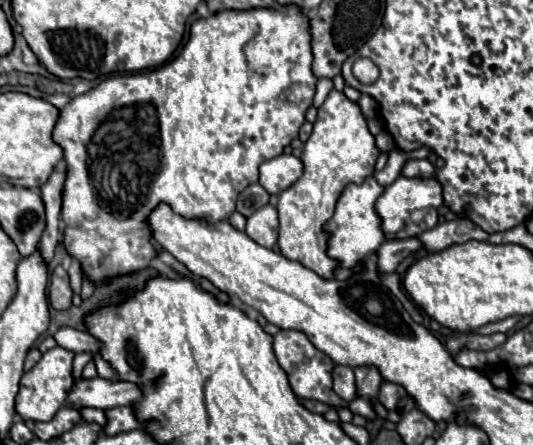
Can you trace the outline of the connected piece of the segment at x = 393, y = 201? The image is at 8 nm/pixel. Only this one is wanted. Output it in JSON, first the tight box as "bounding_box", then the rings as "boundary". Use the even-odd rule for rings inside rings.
{"bounding_box":[375,175,443,239],"boundary":[[[403,175],[393,185],[389,185],[375,203],[377,213],[383,219],[383,231],[387,239],[407,239],[407,237],[415,237],[417,233],[435,227],[439,205],[443,205],[443,187],[435,177],[409,179]]]}

